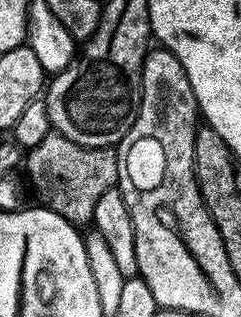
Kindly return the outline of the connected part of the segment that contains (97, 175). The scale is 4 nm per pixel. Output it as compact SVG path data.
M58 133L47 135L41 145L26 152L26 167L26 178L31 187L35 186L38 202L76 225L90 224L95 217L97 201L119 182L119 157L112 148L77 145L77 141L69 141L69 137Z

